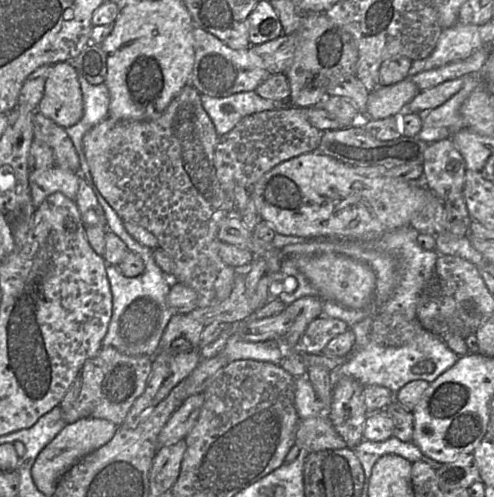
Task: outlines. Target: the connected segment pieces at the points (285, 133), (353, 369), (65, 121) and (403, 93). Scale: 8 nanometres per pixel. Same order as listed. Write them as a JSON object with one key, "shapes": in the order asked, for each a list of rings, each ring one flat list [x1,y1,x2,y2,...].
{"shapes":[[[285,106,275,110,253,113,242,118,228,133,218,139,214,165,222,189,225,192,224,209,234,213,234,188,252,186,268,171,291,158,317,151,322,132,311,125,308,108]],[[371,314,350,327,355,334,355,344,348,354,347,361,331,371,334,382,342,377,352,377,364,387,379,385,396,393,404,385,414,380,433,382,460,358,447,346,442,337,427,330,419,331,414,339,405,346,386,347,378,345,369,339,369,331,374,318,375,316]],[[72,61,51,65,37,111,66,128,82,118,83,110,78,71]],[[412,76,389,86,377,86,370,94,366,106,368,118,379,120,401,113,420,92]]]}

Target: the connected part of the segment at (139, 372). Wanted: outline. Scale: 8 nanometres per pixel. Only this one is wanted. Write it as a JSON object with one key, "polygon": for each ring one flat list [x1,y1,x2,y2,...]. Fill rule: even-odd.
{"polygon":[[102,346,95,356,83,365,81,389,73,406,63,412,62,417,67,424,83,418,98,418,120,426,135,401,145,390,152,368,150,356,128,356,114,347]]}

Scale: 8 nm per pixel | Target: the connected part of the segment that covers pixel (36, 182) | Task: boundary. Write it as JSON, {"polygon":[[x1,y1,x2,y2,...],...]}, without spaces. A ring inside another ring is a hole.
{"polygon":[[56,165,29,172,28,182,35,210,46,197,55,192,61,192,75,201,81,177,79,172,71,172]]}

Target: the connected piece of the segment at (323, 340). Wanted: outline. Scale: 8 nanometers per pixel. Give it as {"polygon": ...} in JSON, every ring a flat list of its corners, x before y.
{"polygon":[[318,317,307,327,298,350,309,354,323,354,327,344,347,329,349,325,340,319]]}

